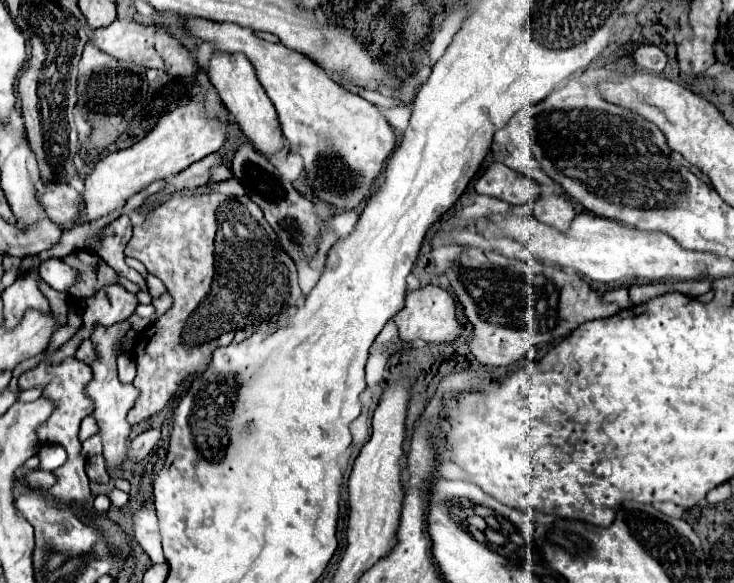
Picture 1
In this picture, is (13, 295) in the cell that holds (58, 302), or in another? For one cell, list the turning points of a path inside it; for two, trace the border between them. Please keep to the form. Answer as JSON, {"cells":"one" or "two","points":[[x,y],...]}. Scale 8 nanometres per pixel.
{"cells":"two","points":[[30,272],[35,276],[35,279],[38,282],[39,290],[48,299],[51,311]]}

